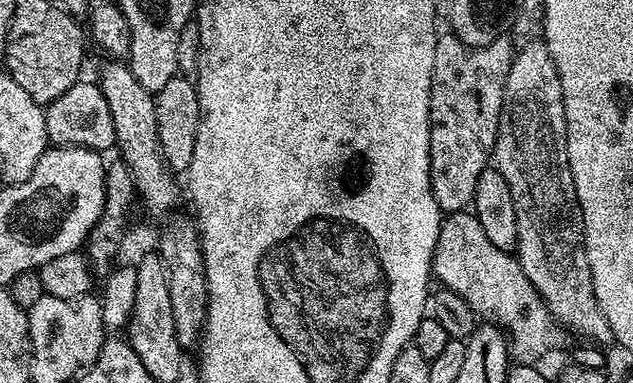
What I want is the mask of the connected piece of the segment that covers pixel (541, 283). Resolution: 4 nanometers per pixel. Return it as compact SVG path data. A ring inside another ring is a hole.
M542 40L527 42L525 46L515 51L512 63L510 64L510 76L506 76L506 88L504 89L504 103L500 113L500 123L496 129L496 149L494 151L494 166L506 176L506 184L510 184L510 196L514 196L514 212L518 215L518 240L514 251L515 257L520 259L520 267L525 276L534 284L534 288L542 296L542 300L550 308L550 312L556 317L556 321L565 330L573 335L581 334L581 339L591 340L596 344L611 343L613 341L612 329L594 296L594 280L590 276L590 260L586 256L584 247L584 219L580 216L580 203L576 200L576 189L568 163L566 152L566 108L562 100L562 80L558 76L558 68L554 68L554 60L548 51L548 45Z

